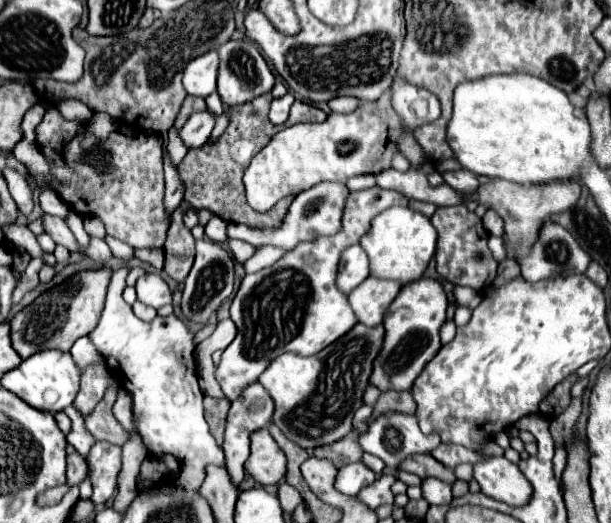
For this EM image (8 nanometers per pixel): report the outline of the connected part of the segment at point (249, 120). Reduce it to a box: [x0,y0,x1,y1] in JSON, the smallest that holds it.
[178,93,286,227]

